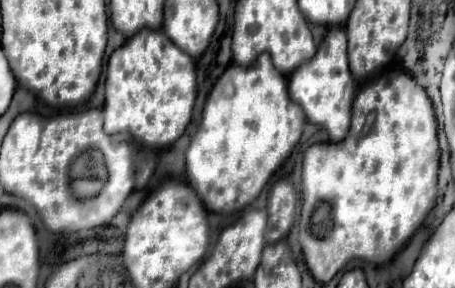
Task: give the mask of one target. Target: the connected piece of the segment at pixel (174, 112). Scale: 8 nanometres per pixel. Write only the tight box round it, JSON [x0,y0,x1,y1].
[103,29,195,149]

